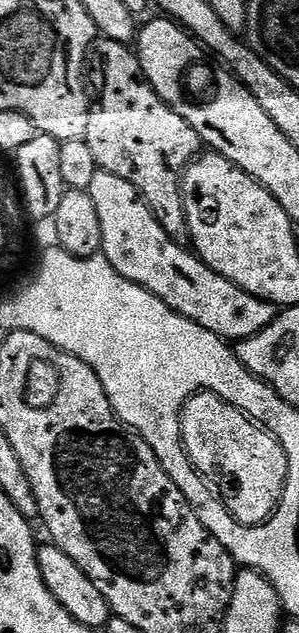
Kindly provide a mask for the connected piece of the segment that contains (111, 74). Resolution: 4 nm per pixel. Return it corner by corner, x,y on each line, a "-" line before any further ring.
103,36
97,37
88,51
86,85
90,91
86,140
90,144
90,152
94,152
97,167
114,176
122,176
122,180
134,184
144,203
154,212
158,224
166,228
166,232
175,242
183,243
188,238
188,222
184,219
180,173
187,170
201,153
202,143
198,132
194,132
194,128
190,128
190,124
186,124
186,120
182,120
178,112
171,110
156,95
154,88
146,80
135,53
123,42
115,42

